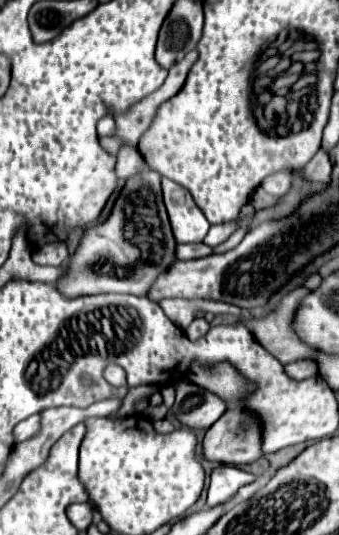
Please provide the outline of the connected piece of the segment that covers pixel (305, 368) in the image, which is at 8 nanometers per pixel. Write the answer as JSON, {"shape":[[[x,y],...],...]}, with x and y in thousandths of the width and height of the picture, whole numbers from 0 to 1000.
{"shape":[[[888,671],[888,675],[870,675],[870,679],[853,679],[841,682],[841,697],[858,705],[858,708],[906,708],[906,705],[935,705],[941,701],[941,690],[935,690],[935,679],[917,675],[917,671]]]}

